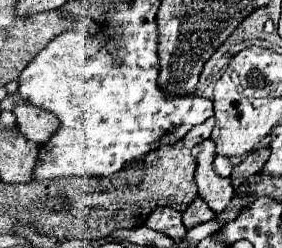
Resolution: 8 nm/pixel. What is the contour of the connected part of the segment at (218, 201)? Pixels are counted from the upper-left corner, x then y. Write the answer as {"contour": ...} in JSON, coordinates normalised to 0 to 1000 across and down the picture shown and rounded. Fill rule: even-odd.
{"contour":[[[720,565],[684,597],[684,637],[699,653],[691,685],[691,734],[706,758],[706,790],[734,815],[741,839],[777,871],[819,798],[833,790],[833,766],[819,750],[812,718],[791,718],[762,702],[755,645],[762,645],[762,581],[748,565]]]}

